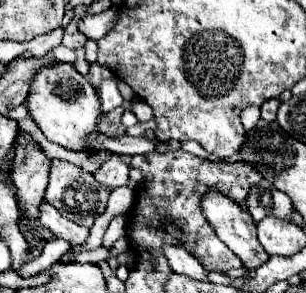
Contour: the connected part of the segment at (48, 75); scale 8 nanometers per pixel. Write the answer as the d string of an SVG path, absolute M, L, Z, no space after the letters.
M54 62L50 66L44 66L34 74L34 78L30 80L26 108L28 108L30 118L36 122L36 126L44 132L44 136L50 142L56 142L56 144L60 144L68 150L74 150L74 152L82 150L82 146L86 144L86 138L92 132L96 132L96 124L100 122L100 98L98 98L96 90L92 88L92 84L88 82L86 76L78 74L72 64L64 64L64 62Z

